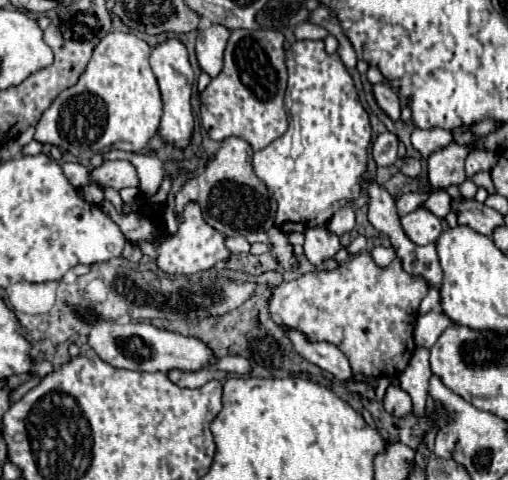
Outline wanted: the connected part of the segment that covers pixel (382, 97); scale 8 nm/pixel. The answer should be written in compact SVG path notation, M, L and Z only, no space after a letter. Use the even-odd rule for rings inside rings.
M385 82L375 84L375 86L373 86L373 96L375 96L379 108L381 108L391 120L399 120L399 114L401 114L399 96L395 94L395 90L393 90L391 86L387 86Z

